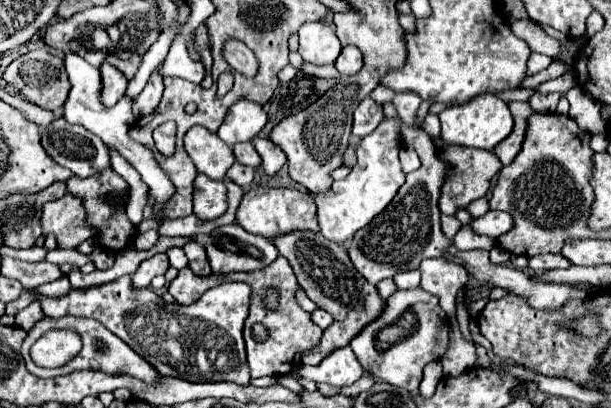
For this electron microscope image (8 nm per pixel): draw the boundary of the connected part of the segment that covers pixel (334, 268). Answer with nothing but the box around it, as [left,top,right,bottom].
[275,231,385,365]

